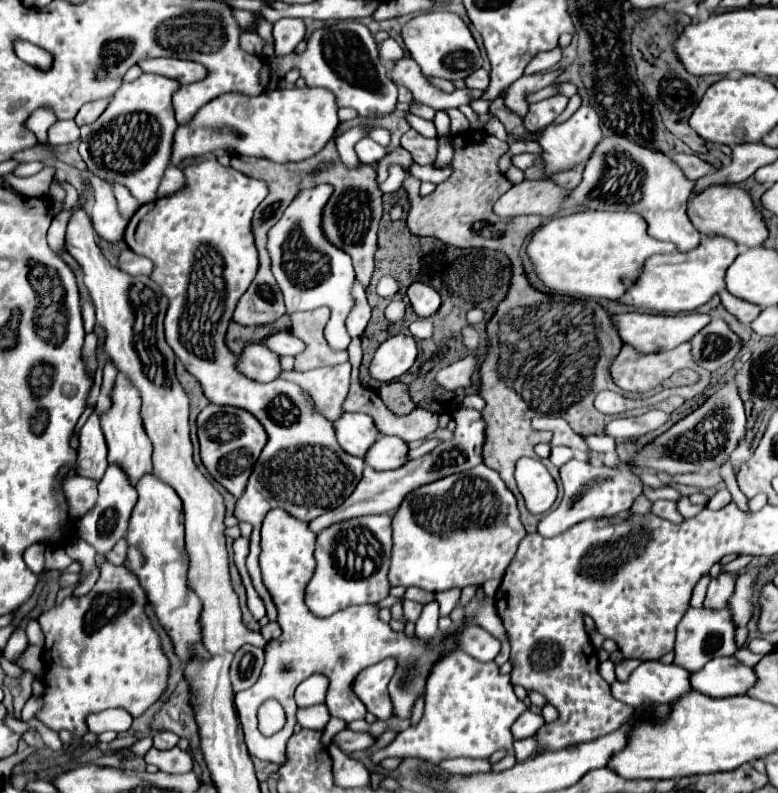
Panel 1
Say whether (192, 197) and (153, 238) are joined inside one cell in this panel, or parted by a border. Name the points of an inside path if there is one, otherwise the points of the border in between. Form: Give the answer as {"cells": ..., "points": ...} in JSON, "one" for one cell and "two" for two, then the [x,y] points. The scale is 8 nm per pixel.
{"cells":"one","points":[[178,209],[158,234]]}

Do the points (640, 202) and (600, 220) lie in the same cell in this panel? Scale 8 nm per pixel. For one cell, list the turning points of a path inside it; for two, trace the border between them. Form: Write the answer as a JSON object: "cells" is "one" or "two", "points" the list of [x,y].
{"cells":"two","points":[[588,210],[617,211],[617,209],[627,209],[627,211],[638,213],[646,221],[647,233],[659,241],[674,243],[676,252]]}

